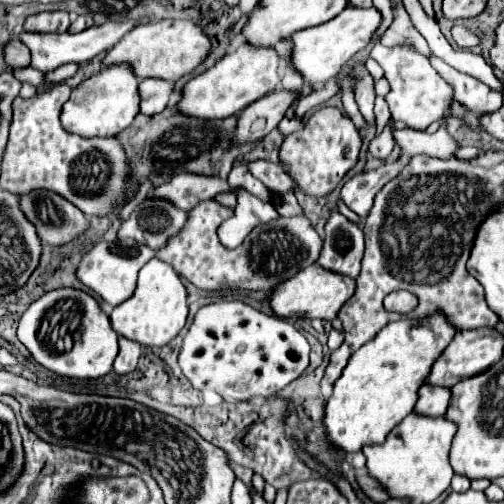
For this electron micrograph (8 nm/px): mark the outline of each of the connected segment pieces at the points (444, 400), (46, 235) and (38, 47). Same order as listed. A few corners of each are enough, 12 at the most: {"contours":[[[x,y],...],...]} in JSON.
{"contours":[[[422,385],[414,411],[444,415],[450,389]],[[54,191],[18,199],[42,243],[64,245],[88,217]],[[140,21],[82,33],[20,33],[32,67],[52,71],[108,51]]]}

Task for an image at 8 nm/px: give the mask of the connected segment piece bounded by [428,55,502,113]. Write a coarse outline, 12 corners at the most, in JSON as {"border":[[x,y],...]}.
{"border":[[436,55],[432,67],[468,111],[492,113],[502,95],[448,67]]}

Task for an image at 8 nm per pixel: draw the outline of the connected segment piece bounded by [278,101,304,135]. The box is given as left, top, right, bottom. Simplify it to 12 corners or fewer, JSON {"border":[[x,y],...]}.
{"border":[[296,101],[286,111],[278,129],[288,135],[302,129],[304,123],[296,119]]}

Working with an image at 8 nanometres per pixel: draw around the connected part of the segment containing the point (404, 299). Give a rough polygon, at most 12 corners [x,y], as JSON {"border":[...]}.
{"border":[[394,291],[384,299],[386,311],[410,313],[418,305],[408,291]]}

